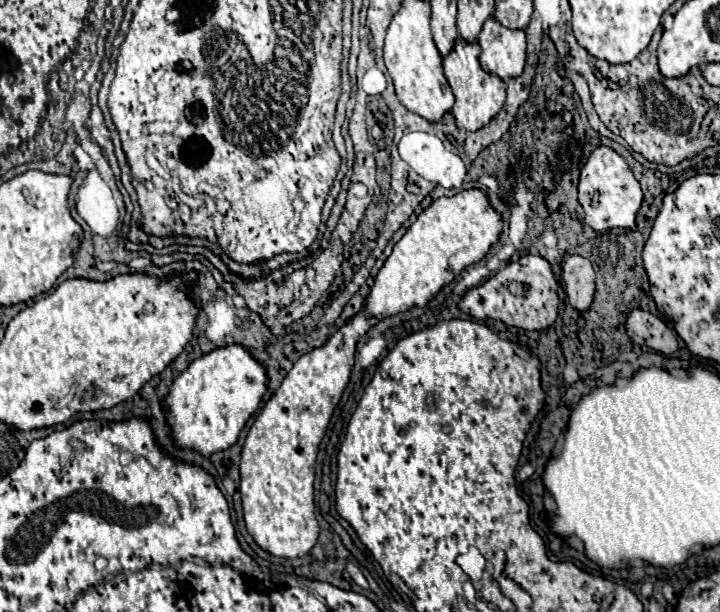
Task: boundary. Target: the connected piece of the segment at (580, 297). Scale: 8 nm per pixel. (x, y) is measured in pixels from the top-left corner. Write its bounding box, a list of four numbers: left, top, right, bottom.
[562,256,594,312]

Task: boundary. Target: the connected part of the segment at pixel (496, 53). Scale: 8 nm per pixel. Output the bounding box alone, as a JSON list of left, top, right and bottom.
[478,16,526,80]

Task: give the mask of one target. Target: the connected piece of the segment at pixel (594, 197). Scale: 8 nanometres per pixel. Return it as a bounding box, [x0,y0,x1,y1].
[578,146,642,232]

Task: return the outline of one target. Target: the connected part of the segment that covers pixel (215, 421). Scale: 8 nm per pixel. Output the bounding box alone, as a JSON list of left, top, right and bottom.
[166,344,268,456]

